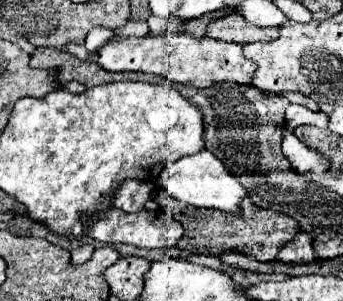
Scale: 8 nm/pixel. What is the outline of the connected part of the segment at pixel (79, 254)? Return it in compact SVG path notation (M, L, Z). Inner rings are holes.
M81 245L81 247L75 249L71 255L73 255L73 263L75 263L75 265L85 263L85 261L89 261L91 255L93 255L93 245Z

